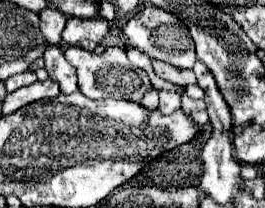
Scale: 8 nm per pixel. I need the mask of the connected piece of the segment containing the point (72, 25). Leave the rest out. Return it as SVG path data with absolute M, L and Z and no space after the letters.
M93 17L93 19L69 19L63 31L63 41L77 45L83 39L101 43L105 37L109 37L109 21L103 17Z

